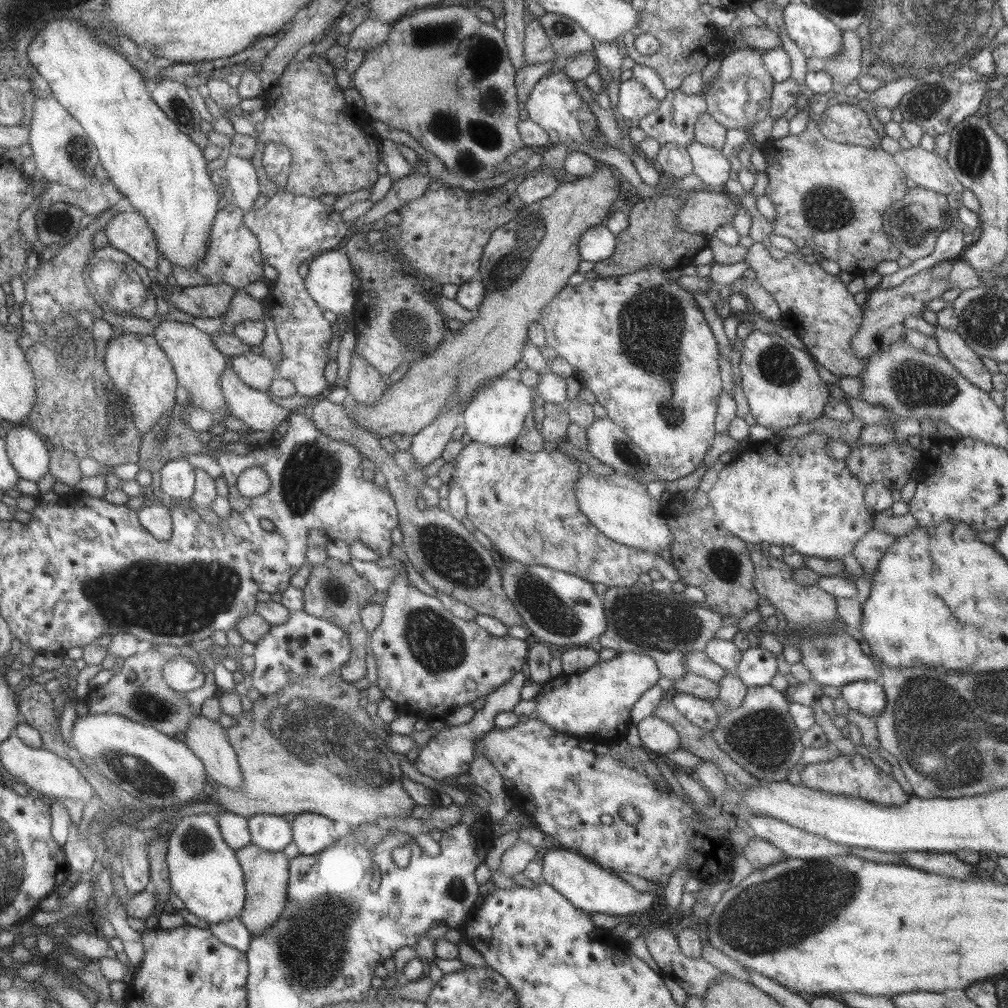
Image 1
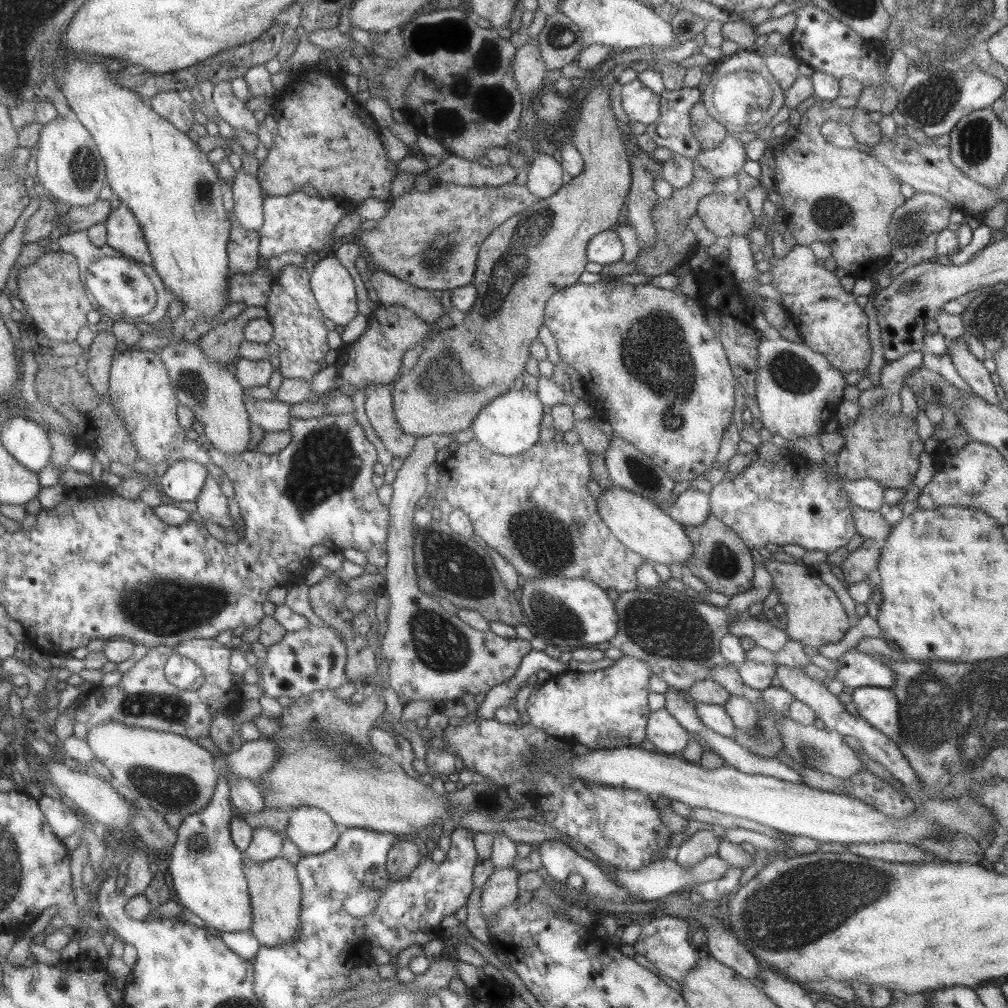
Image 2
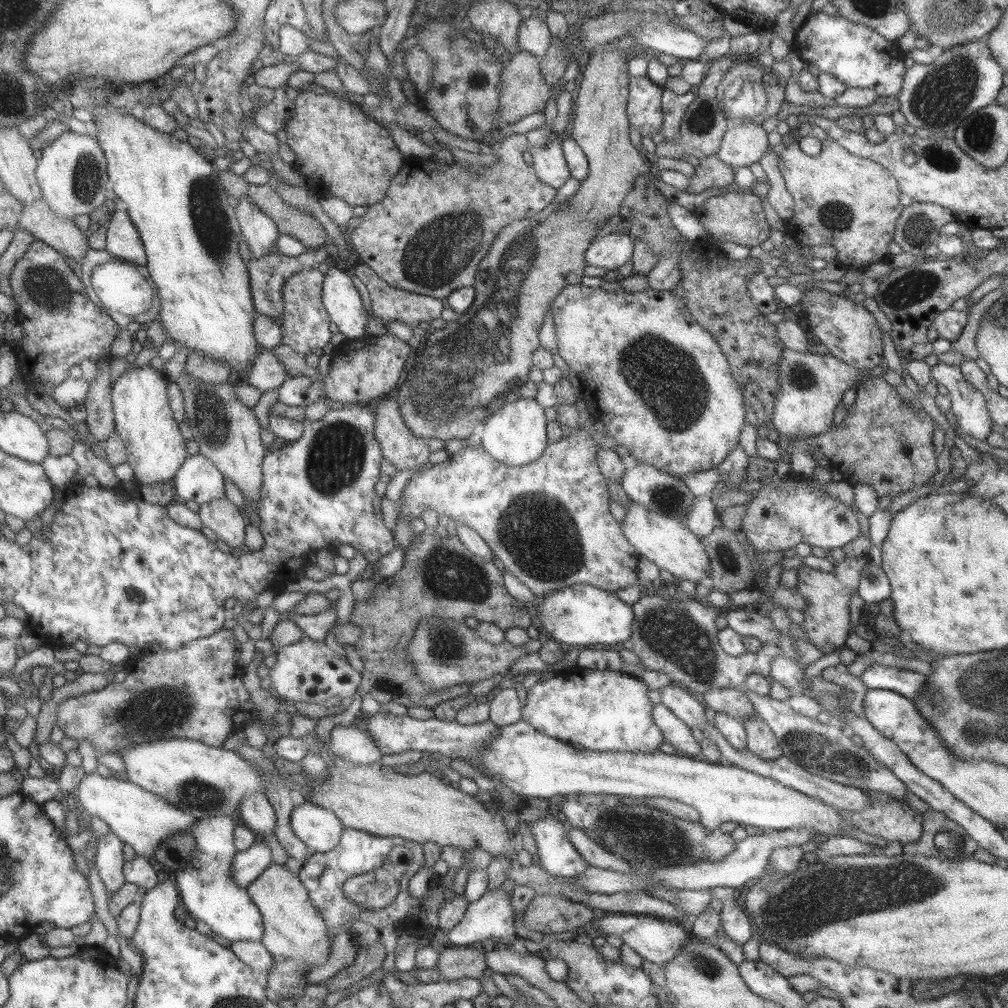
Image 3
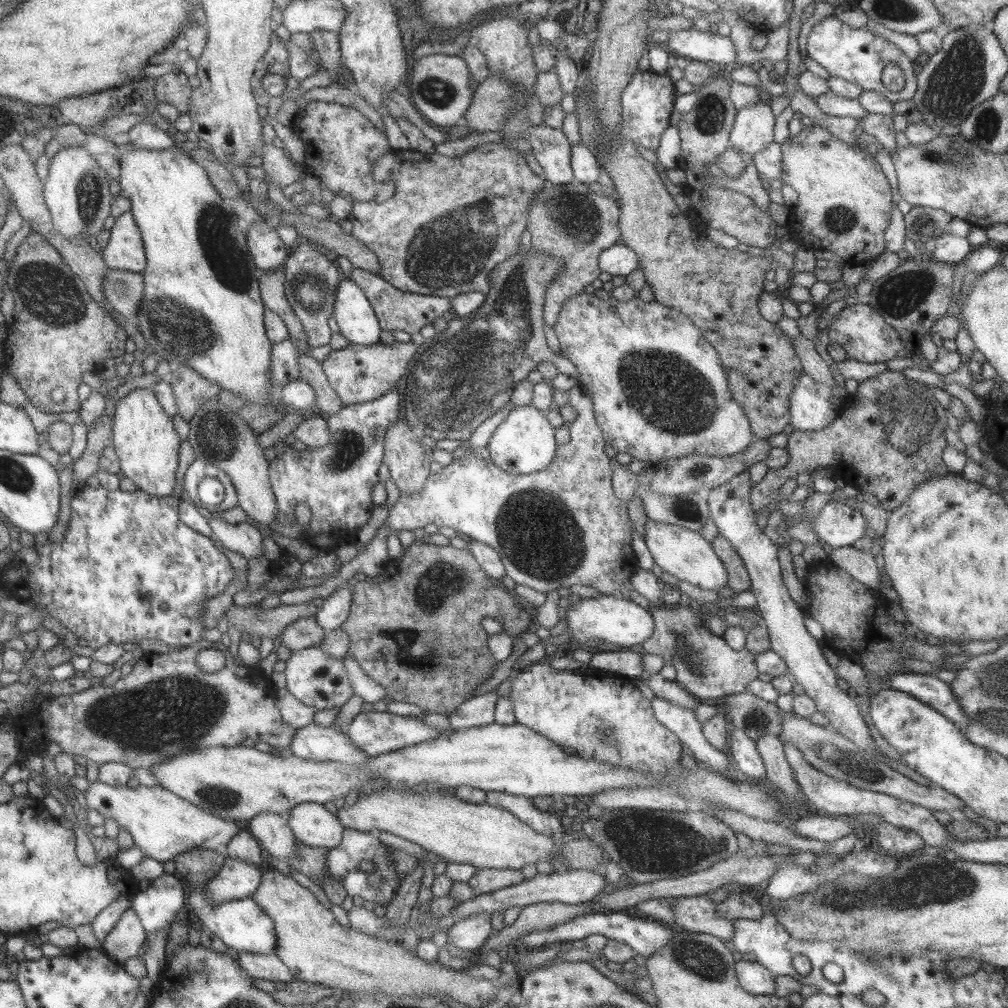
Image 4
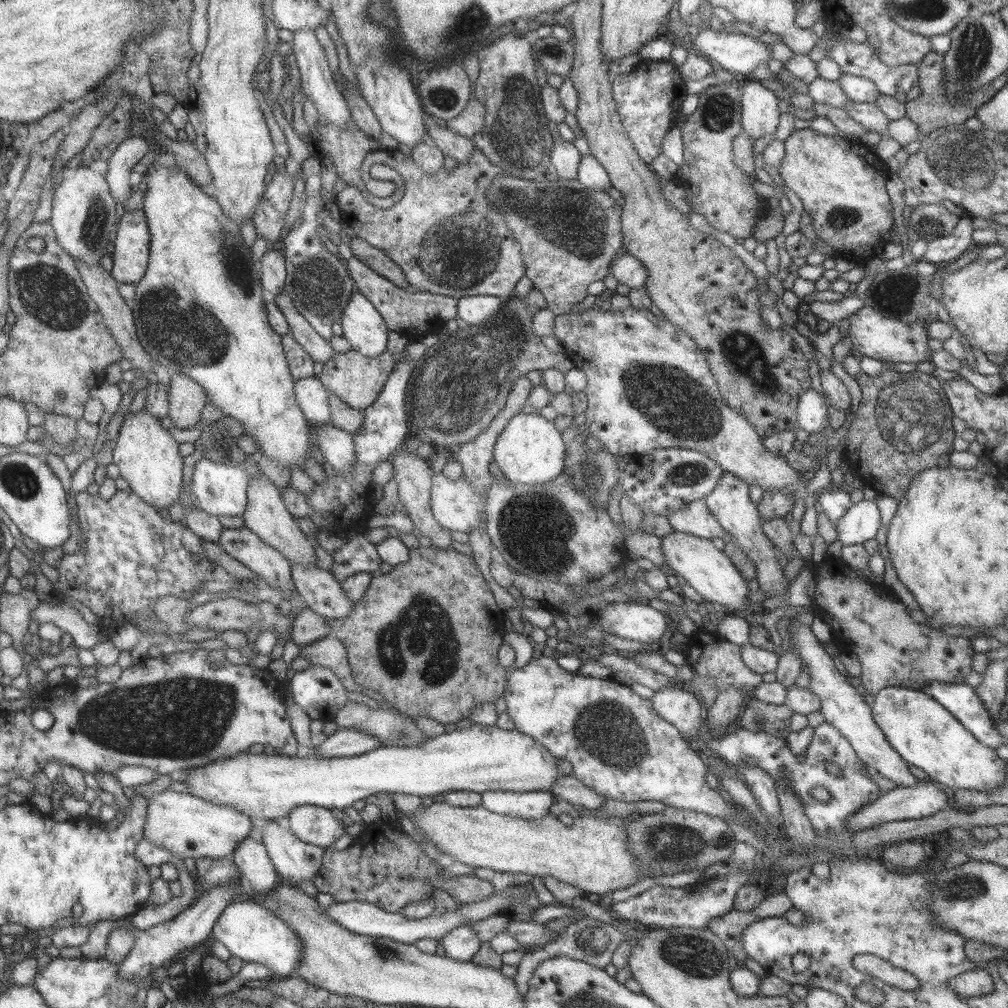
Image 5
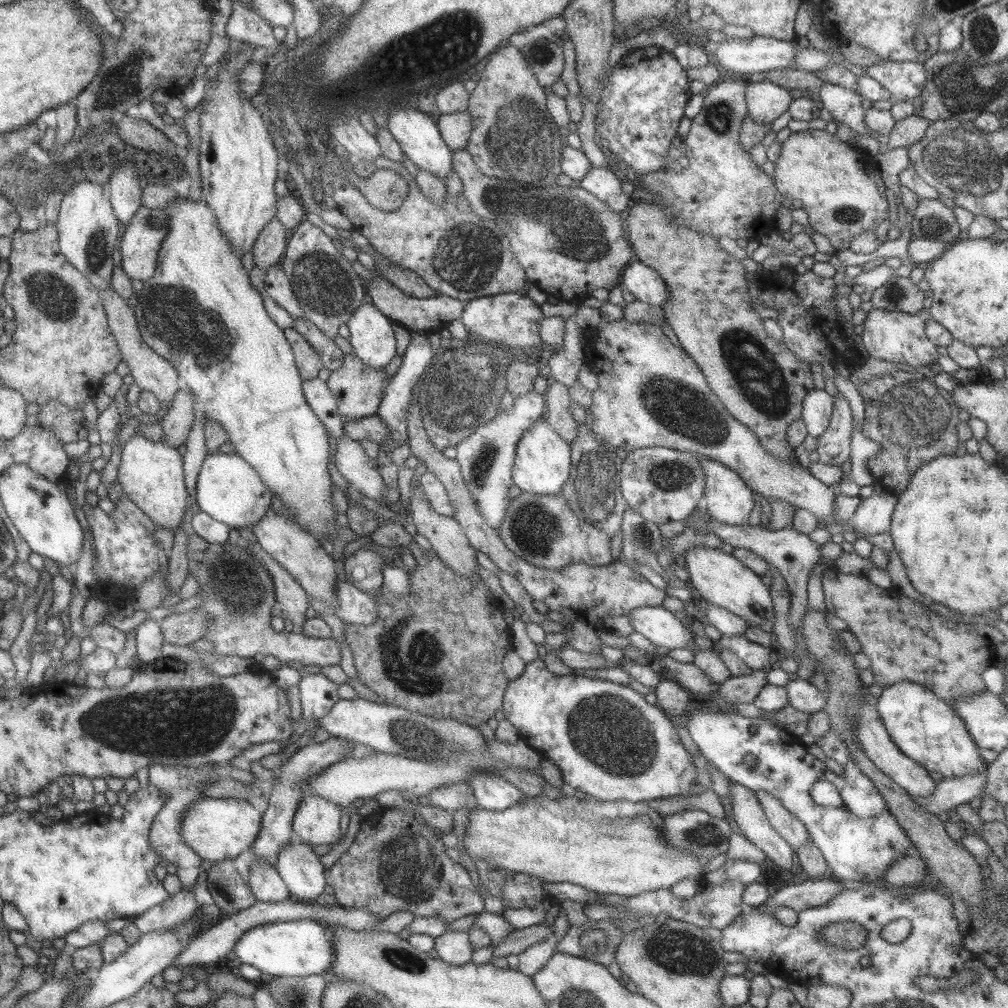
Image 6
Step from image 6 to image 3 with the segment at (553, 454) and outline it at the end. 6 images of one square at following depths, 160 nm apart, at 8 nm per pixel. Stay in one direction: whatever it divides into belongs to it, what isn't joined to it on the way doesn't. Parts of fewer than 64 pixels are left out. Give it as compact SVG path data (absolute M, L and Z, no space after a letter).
M519 398L504 402L497 413L489 415L483 425L480 444L497 462L507 466L525 466L541 456L541 451L549 442L546 437L546 422L543 408L534 399Z

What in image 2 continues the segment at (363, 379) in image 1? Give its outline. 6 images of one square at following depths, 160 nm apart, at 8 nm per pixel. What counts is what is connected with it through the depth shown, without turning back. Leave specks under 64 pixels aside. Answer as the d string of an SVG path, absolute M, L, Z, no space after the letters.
M371 382L363 390L365 395L365 416L370 422L374 433L378 436L384 447L395 458L407 459L416 437L405 433L396 423L393 413L390 385L381 385Z

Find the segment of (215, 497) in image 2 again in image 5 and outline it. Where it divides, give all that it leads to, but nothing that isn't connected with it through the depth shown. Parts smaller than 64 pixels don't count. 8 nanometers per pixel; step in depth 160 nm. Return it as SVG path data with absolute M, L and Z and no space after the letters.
M240 524L233 529L223 527L217 544L231 558L257 573L271 588L286 594L295 592L290 562L247 527Z

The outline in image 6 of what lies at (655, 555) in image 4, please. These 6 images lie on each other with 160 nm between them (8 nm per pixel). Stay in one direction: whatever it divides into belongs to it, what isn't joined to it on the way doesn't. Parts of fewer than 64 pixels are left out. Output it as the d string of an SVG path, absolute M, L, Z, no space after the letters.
M692 546L683 554L684 568L688 573L687 583L698 590L708 605L719 606L739 616L745 624L769 627L774 620L773 603L769 589L761 583L760 575L743 566L734 556L718 548Z

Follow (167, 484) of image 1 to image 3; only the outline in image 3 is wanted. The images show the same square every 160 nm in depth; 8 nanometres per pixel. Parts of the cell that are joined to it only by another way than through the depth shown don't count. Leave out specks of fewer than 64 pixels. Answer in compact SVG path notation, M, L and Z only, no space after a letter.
M202 454L188 456L172 478L175 494L181 500L205 504L215 497L224 497L223 476Z

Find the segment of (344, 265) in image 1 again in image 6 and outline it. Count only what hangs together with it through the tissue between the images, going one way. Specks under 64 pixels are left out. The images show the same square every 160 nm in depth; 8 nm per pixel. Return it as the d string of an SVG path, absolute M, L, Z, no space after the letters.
M369 301L361 303L347 320L349 337L356 358L369 368L384 368L395 353L392 321Z

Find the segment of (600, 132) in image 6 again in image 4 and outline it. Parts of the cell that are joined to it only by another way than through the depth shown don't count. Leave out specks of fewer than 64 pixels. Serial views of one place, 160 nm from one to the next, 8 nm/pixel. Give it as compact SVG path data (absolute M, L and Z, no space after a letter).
M649 70L635 71L620 96L621 133L633 144L639 144L643 148L654 151L658 147L663 132L670 126L669 114L673 110L673 101L676 96L674 84L665 73L655 74Z

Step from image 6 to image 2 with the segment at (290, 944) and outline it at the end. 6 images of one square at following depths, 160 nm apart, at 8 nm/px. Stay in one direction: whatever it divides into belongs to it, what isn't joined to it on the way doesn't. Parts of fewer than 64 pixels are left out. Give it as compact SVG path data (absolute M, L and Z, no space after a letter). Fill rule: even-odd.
M259 738L244 741L237 750L226 753L225 760L229 772L254 782L260 779L268 768L271 768L278 757L277 751L274 742ZM218 777L209 804L195 814L180 817L176 828L177 840L168 854L169 876L180 906L187 908L189 914L198 916L205 925L212 926L220 932L241 932L247 931L251 924L251 905L243 873L243 856L233 845L229 833L229 820L233 818L229 804L229 789L226 780Z

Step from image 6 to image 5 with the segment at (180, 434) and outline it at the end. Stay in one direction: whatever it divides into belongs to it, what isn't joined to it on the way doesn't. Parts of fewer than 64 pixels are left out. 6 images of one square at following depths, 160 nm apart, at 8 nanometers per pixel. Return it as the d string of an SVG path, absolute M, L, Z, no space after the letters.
M183 374L170 376L167 417L180 429L193 428L207 403L205 390Z

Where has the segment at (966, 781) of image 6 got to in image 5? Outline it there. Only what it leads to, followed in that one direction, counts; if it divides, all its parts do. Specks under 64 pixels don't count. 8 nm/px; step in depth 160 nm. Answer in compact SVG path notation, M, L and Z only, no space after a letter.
M921 780L910 787L896 786L893 790L883 792L871 804L865 804L861 810L857 810L855 814L851 814L849 818L845 818L845 829L859 831L891 821L919 819L925 816L931 816L936 811L947 809L947 801L943 791L939 791L935 786L930 783L924 783Z

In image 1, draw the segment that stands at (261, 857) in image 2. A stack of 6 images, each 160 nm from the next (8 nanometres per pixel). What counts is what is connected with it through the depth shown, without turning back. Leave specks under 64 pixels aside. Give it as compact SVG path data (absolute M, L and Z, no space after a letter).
M257 814L247 819L250 843L265 852L280 852L292 842L291 824L283 817Z

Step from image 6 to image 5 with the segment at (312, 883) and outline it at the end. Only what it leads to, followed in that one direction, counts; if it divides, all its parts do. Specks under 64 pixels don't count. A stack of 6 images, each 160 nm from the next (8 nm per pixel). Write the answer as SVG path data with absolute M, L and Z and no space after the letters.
M273 819L261 828L261 844L280 881L296 886L319 872L325 849L303 843Z

